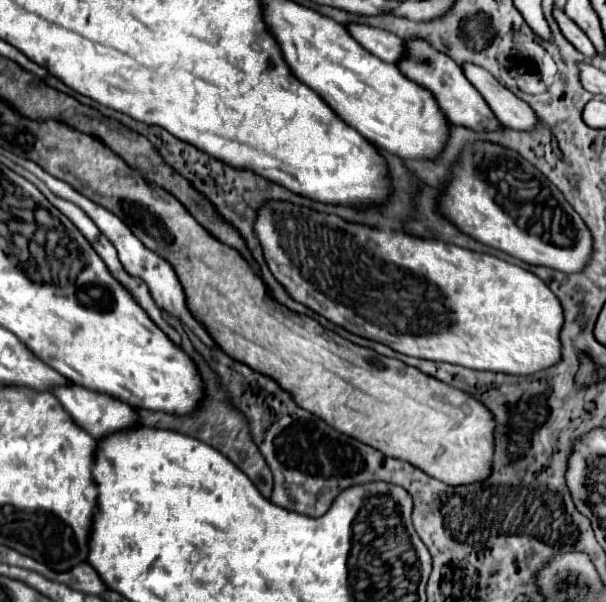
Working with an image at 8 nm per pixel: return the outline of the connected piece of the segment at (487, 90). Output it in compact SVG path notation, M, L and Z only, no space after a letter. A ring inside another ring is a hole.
M464 62L462 70L468 82L476 86L482 98L486 98L486 104L490 106L490 110L494 110L494 116L502 124L516 130L532 130L536 126L538 118L532 112L532 108L518 96L514 96L508 88L504 88L488 70L470 62Z

